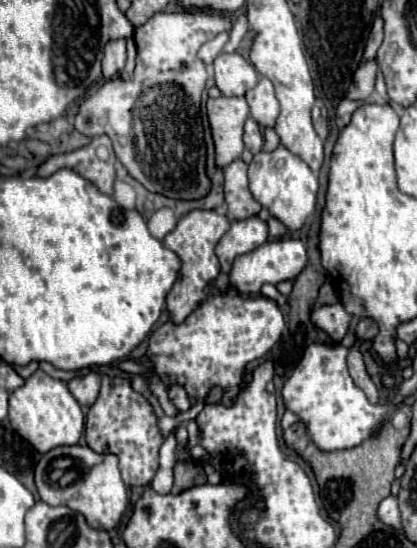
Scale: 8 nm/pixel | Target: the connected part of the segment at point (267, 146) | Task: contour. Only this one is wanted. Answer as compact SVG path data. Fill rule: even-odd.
M268 127L264 130L264 151L273 151L280 144L279 137L273 127Z

